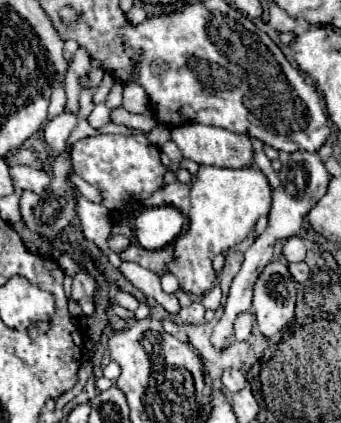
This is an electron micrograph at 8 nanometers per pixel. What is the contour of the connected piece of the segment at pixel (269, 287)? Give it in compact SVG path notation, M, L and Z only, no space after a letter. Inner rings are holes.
M282 261L264 267L254 285L254 315L264 337L274 337L294 319L296 283Z

